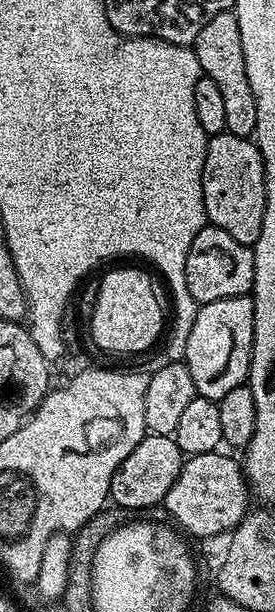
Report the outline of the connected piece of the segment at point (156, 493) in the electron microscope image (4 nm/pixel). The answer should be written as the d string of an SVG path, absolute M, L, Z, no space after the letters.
M151 435L142 438L124 457L124 461L116 469L110 482L109 502L115 507L125 509L127 512L142 511L145 507L154 507L165 504L168 489L172 489L172 481L180 477L180 469L184 456L176 441L169 435Z

